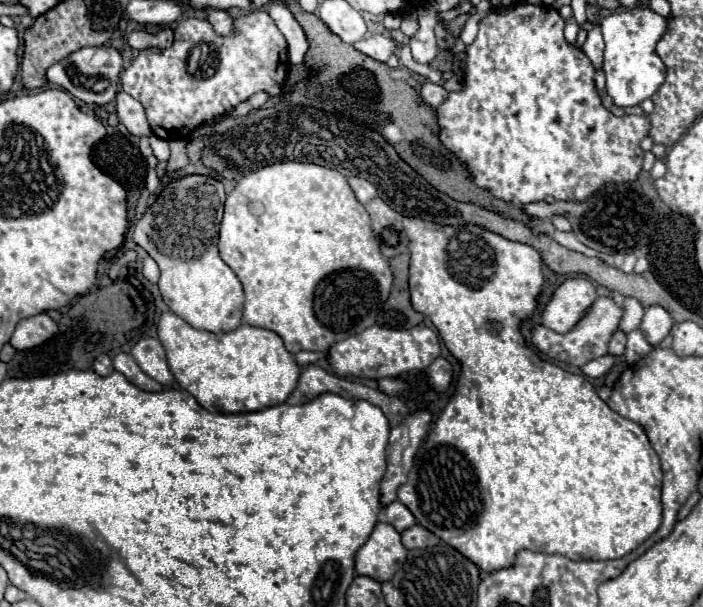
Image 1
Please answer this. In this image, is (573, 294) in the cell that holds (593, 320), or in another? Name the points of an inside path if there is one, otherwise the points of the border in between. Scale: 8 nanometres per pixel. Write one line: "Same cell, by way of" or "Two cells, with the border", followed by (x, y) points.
Two cells, with the border (542, 325), (561, 334), (571, 331), (572, 327), (575, 327), (576, 323), (583, 319), (588, 307), (592, 306), (592, 303), (596, 301), (600, 294)

